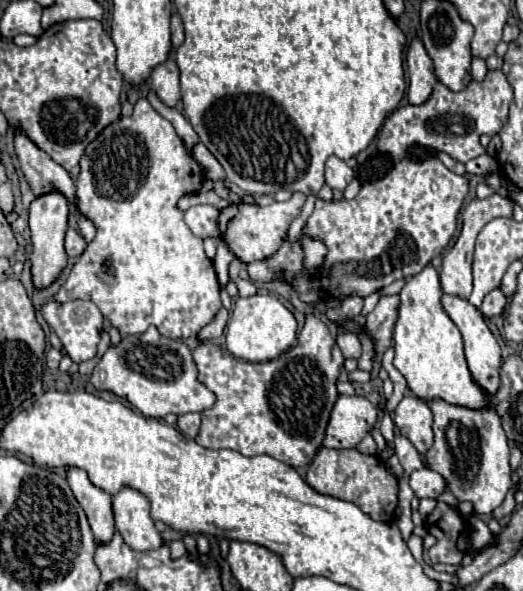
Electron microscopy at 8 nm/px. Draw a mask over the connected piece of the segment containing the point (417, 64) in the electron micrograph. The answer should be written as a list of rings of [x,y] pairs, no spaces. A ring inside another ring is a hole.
[[[414,37],[408,45],[406,53],[406,65],[408,65],[408,101],[412,105],[420,105],[430,97],[430,89],[436,85],[436,75],[434,75],[434,63],[428,57],[422,41]]]

